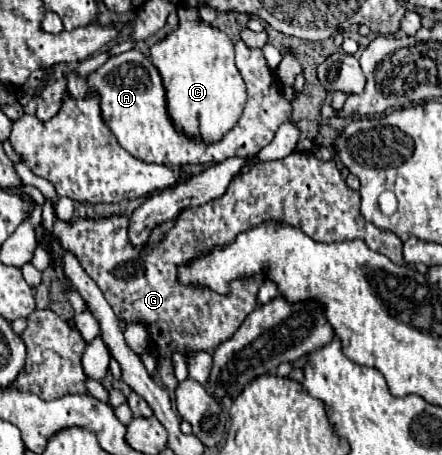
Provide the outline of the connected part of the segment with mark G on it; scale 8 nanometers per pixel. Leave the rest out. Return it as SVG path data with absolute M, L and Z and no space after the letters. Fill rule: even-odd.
M291 152L281 160L255 162L229 184L221 198L179 212L173 226L163 234L163 240L151 246L151 250L147 250L147 244L139 248L131 244L127 236L129 216L123 214L107 218L75 218L71 222L55 220L53 234L61 246L67 246L67 250L77 256L83 270L97 282L117 318L147 328L149 346L159 358L157 376L169 390L175 390L179 382L173 370L173 354L179 352L185 358L191 358L195 352L213 354L221 342L229 340L239 330L247 314L259 306L257 292L267 280L267 272L257 272L255 276L233 280L229 294L219 296L217 292L211 292L211 288L199 284L181 284L177 268L213 248L225 248L239 232L249 232L263 222L303 228L315 242L329 244L359 238L371 250L385 254L391 262L407 266L399 236L365 220L359 212L359 192L347 186L335 160L323 162L313 152Z

